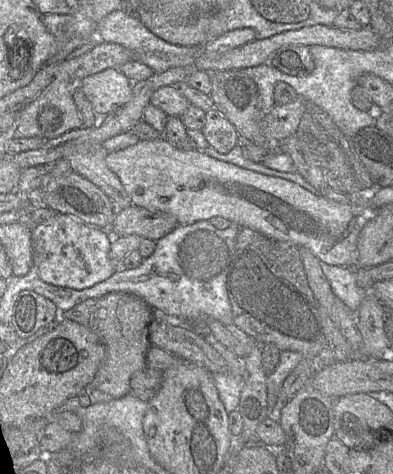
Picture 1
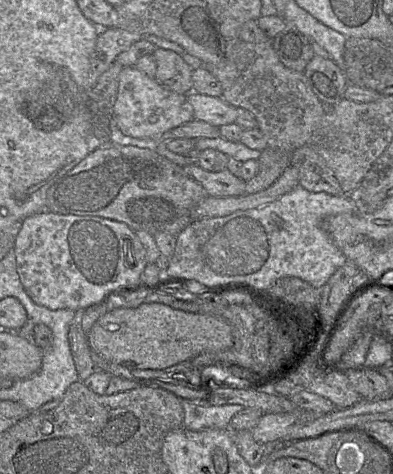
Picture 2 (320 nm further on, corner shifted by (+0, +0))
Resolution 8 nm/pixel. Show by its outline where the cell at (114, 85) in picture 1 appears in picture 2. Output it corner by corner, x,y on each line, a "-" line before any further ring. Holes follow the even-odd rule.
135,66
123,67
112,110
114,131
118,135
146,140
160,140
167,131
194,119
187,96
159,84

